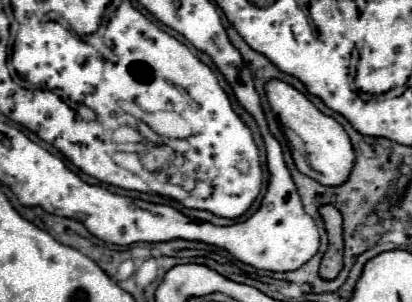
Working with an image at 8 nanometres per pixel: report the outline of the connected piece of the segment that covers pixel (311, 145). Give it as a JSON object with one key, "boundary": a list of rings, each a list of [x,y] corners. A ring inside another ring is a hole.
{"boundary":[[[268,81],[266,85],[266,95],[272,105],[272,111],[280,117],[282,125],[292,129],[298,137],[304,141],[304,153],[294,155],[294,163],[300,169],[300,173],[316,179],[322,185],[328,187],[338,187],[348,181],[352,167],[356,163],[356,151],[352,147],[352,141],[344,127],[334,119],[324,115],[304,93],[296,91],[292,85],[284,81]]]}

